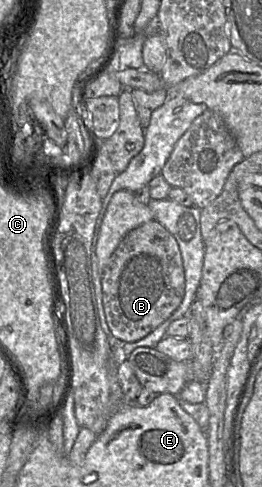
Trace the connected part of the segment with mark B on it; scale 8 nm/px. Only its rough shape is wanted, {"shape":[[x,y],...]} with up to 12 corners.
{"shape":[[131,230],[103,271],[106,320],[146,337],[184,297],[174,236]]}

